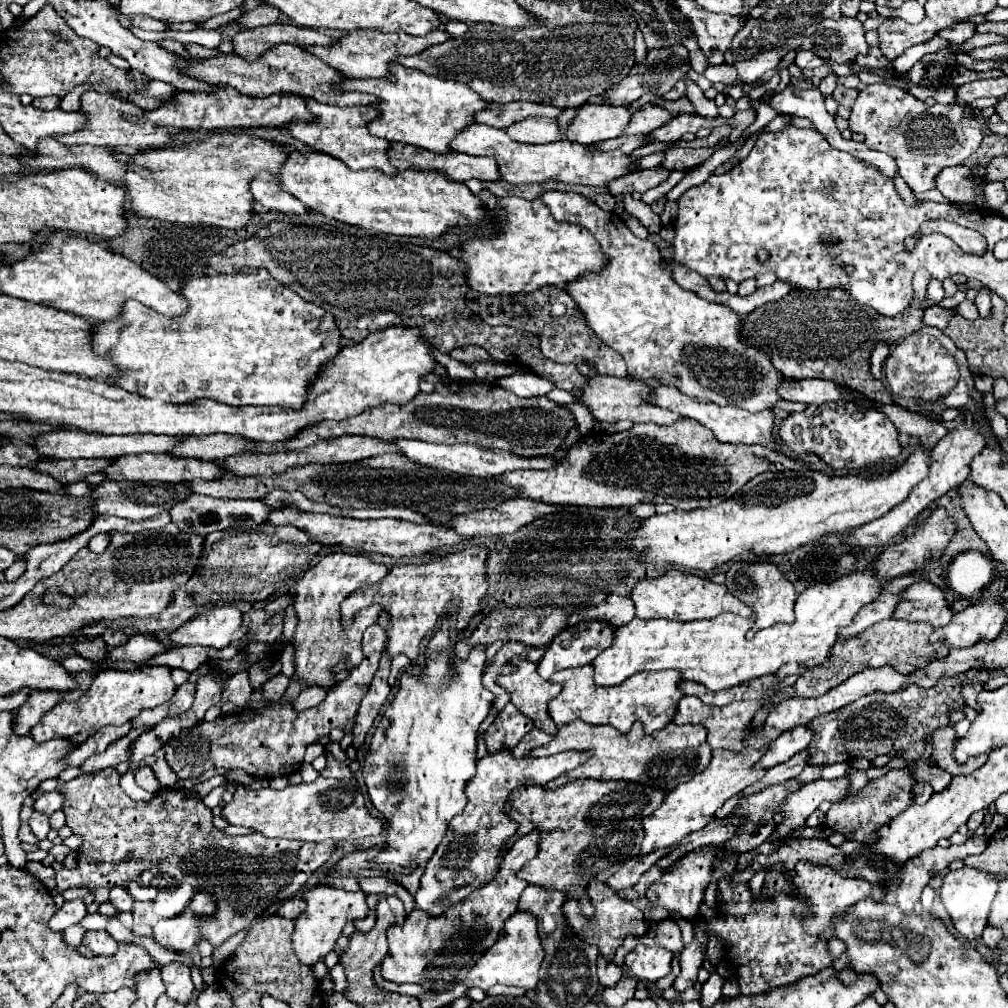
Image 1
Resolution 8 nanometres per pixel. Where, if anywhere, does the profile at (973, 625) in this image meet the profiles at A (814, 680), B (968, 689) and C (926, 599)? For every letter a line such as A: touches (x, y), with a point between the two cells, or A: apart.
A: touches (938, 641)
B: apart
C: touches (946, 624)

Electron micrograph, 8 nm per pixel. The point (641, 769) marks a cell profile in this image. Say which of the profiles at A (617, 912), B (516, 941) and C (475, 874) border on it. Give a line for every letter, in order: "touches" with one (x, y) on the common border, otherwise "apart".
A: apart
B: apart
C: touches (557, 753)

